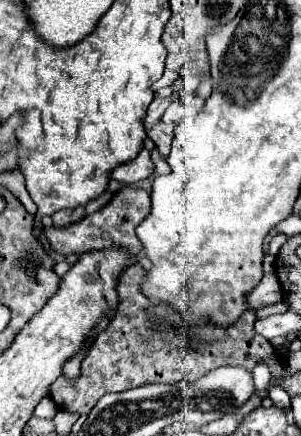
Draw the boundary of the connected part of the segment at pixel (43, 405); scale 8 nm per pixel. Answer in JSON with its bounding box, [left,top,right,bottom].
[33,397,57,419]

